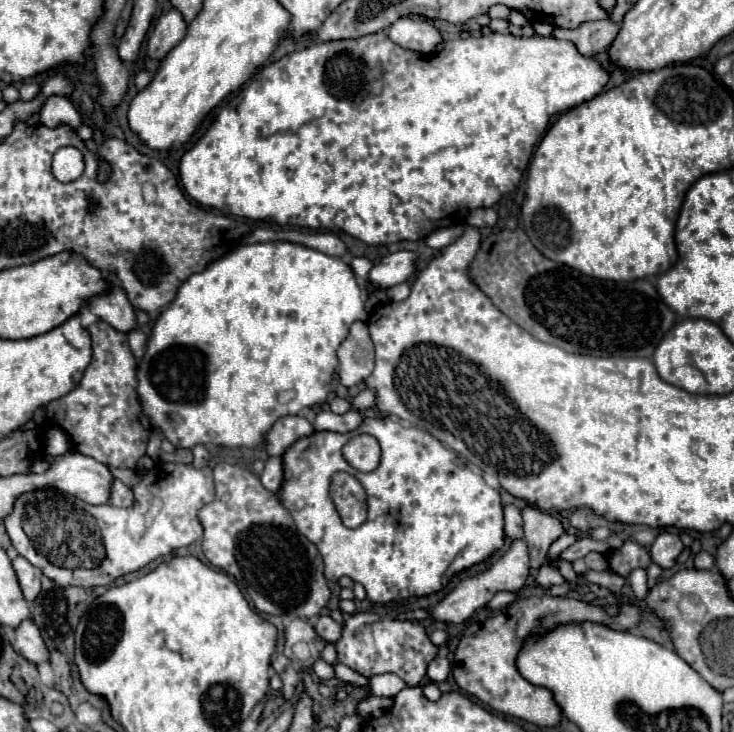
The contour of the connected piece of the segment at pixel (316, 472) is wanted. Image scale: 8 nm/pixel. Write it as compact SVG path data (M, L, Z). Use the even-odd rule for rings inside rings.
M364 417L354 433L370 433L382 447L380 465L370 473L360 473L344 461L340 447L350 439L350 433L316 431L294 443L282 457L284 507L294 517L298 531L318 547L324 559L326 579L338 581L342 575L348 575L352 581L364 585L368 599L374 603L440 591L446 569L454 575L484 561L504 545L500 493L486 485L482 475L466 469L452 449L444 447L426 431L416 427L410 427L410 435L404 435L404 431L390 417ZM338 471L354 475L368 493L368 521L356 529L344 527L328 493L330 479ZM462 549L476 551L476 557L460 561L458 553Z

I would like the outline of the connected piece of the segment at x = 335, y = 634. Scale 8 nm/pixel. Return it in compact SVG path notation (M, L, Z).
M316 617L314 619L314 629L328 643L336 643L340 639L340 633L342 633L342 625L332 621L330 617Z

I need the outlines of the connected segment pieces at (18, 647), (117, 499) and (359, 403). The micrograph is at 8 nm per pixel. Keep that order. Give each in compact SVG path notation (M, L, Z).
M30 619L22 621L22 625L16 629L16 641L12 647L14 647L14 651L18 651L24 659L28 659L34 665L46 663L50 659L44 639L42 639L38 627L34 625L34 621L30 621Z
M114 479L114 483L110 485L110 503L116 507L130 507L132 499L132 489L120 479Z
M364 389L364 391L352 401L352 407L358 409L358 411L364 411L364 409L374 407L374 405L376 405L376 395L374 395L374 391L370 391L370 389Z

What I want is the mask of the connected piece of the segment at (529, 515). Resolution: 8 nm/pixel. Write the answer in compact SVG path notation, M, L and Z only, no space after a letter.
M530 505L522 509L522 517L524 517L524 539L530 549L530 567L540 569L540 565L548 561L548 547L564 533L564 527L550 513L544 513Z

